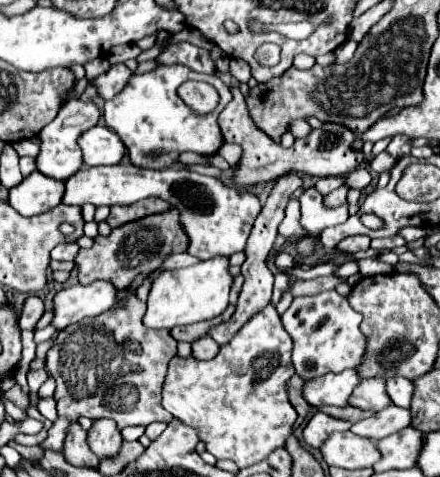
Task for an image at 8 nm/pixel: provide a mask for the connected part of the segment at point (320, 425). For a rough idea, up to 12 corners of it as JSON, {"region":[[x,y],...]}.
{"region":[[322,411],[310,417],[302,437],[318,447],[330,433],[348,431],[352,423]]}

